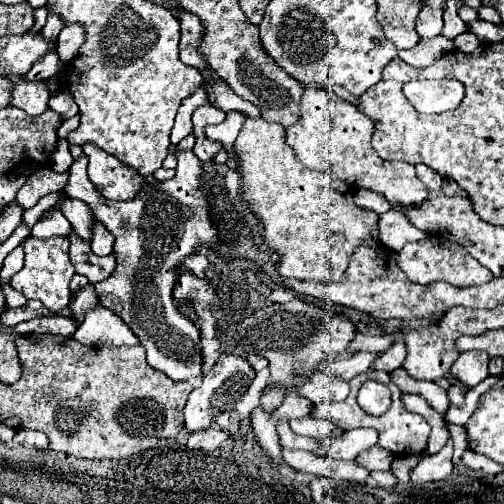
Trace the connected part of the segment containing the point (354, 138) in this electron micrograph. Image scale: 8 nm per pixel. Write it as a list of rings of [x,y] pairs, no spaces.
[[[308,87],[300,99],[300,119],[296,125],[286,129],[286,143],[294,149],[296,159],[316,171],[332,173],[338,179],[344,179],[346,185],[358,189],[370,189],[386,197],[394,207],[408,207],[412,203],[422,203],[428,199],[430,191],[416,177],[410,163],[400,161],[382,161],[370,145],[374,131],[374,121],[358,111],[354,103],[338,99],[326,89]]]

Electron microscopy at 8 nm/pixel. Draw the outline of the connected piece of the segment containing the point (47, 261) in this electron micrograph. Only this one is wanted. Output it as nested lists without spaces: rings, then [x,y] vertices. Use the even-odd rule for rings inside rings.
[[[26,237],[22,241],[24,247],[24,269],[20,269],[12,279],[10,287],[20,291],[26,299],[38,299],[42,301],[52,313],[68,307],[70,303],[70,293],[68,293],[68,283],[72,279],[74,265],[70,263],[68,257],[68,237],[52,237],[52,239],[36,239],[36,237]]]

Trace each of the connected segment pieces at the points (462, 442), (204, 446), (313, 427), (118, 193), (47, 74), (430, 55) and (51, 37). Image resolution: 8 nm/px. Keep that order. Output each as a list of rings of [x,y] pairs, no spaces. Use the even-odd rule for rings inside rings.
[[[446,424],[447,429],[453,439],[454,453],[452,457],[453,464],[458,464],[460,457],[467,449],[467,435],[463,426]]]
[[[212,428],[193,433],[186,444],[190,450],[214,451],[226,441],[227,435]]]
[[[304,417],[304,419],[294,419],[290,421],[290,427],[296,435],[312,437],[312,439],[324,439],[328,435],[340,435],[342,431],[332,427],[328,421],[316,419],[316,417]]]
[[[90,143],[83,146],[83,152],[88,157],[88,177],[106,199],[128,201],[142,191],[144,177],[136,175],[136,171],[128,171],[116,161],[108,163],[108,155]]]
[[[50,49],[42,59],[34,61],[26,79],[28,81],[48,81],[56,73],[58,73],[58,55],[56,55],[56,49]]]
[[[438,35],[434,39],[420,39],[418,45],[412,49],[398,51],[398,57],[402,61],[408,61],[414,67],[428,67],[436,61],[436,57],[440,57],[444,51],[450,49],[454,49],[454,41]]]
[[[48,15],[48,23],[44,25],[44,29],[42,29],[42,37],[48,41],[48,43],[56,43],[56,37],[58,37],[58,33],[62,31],[62,23],[60,23],[60,19],[56,19],[54,15]]]

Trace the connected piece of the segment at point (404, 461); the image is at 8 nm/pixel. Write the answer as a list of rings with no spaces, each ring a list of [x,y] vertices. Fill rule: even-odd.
[[[418,455],[412,457],[402,457],[402,459],[394,459],[392,463],[392,473],[400,483],[408,483],[410,481],[410,469],[420,461]]]

